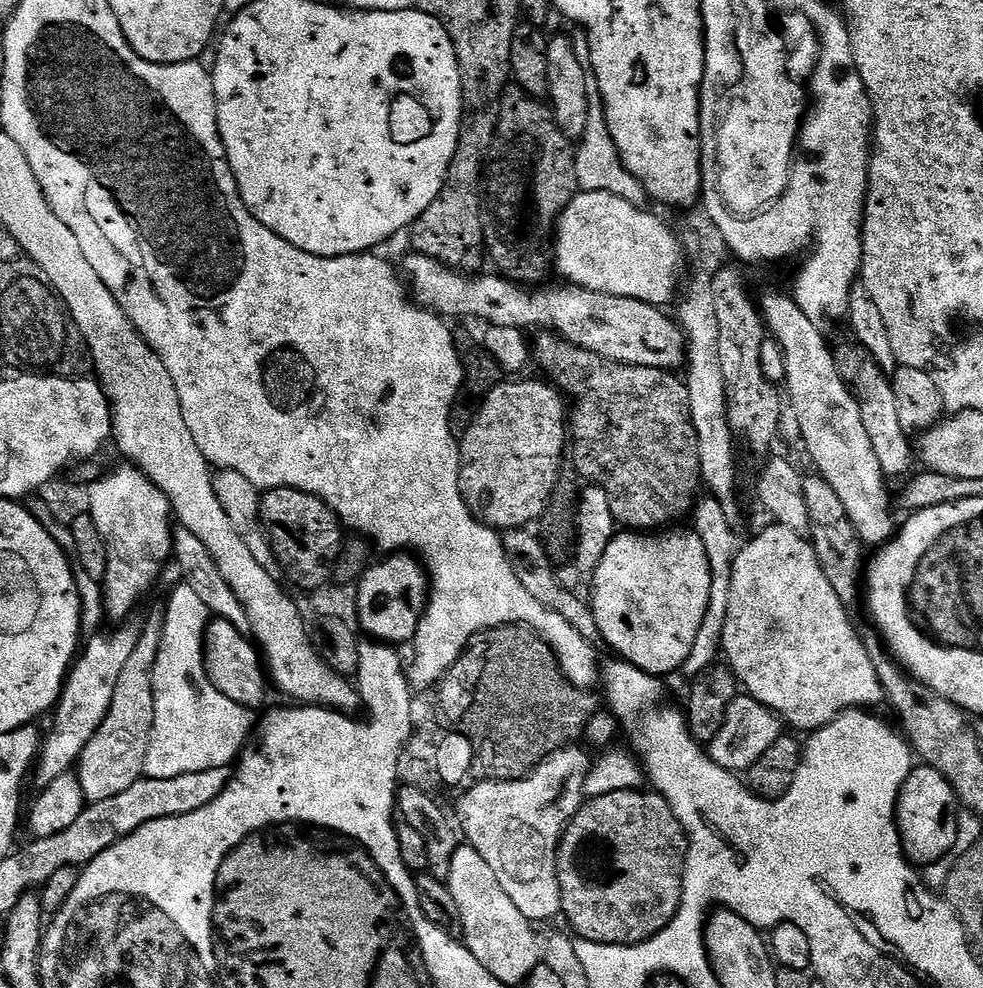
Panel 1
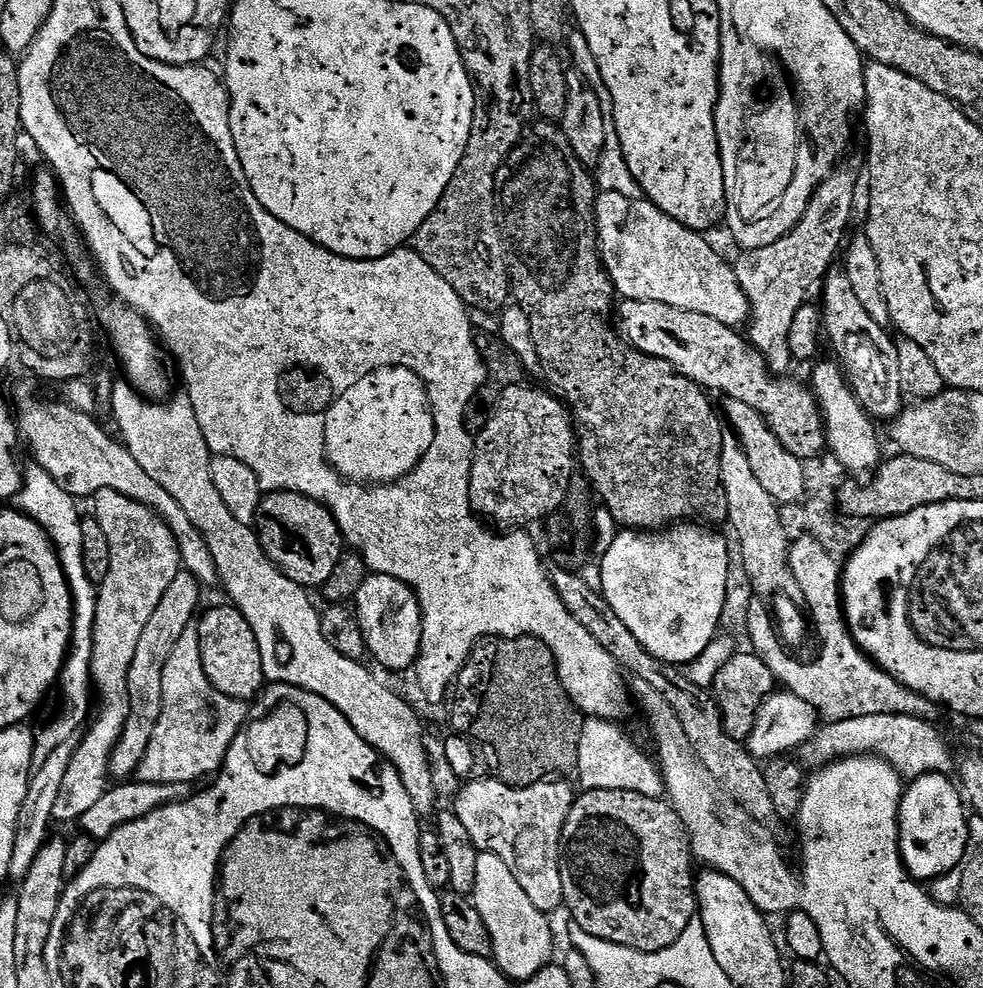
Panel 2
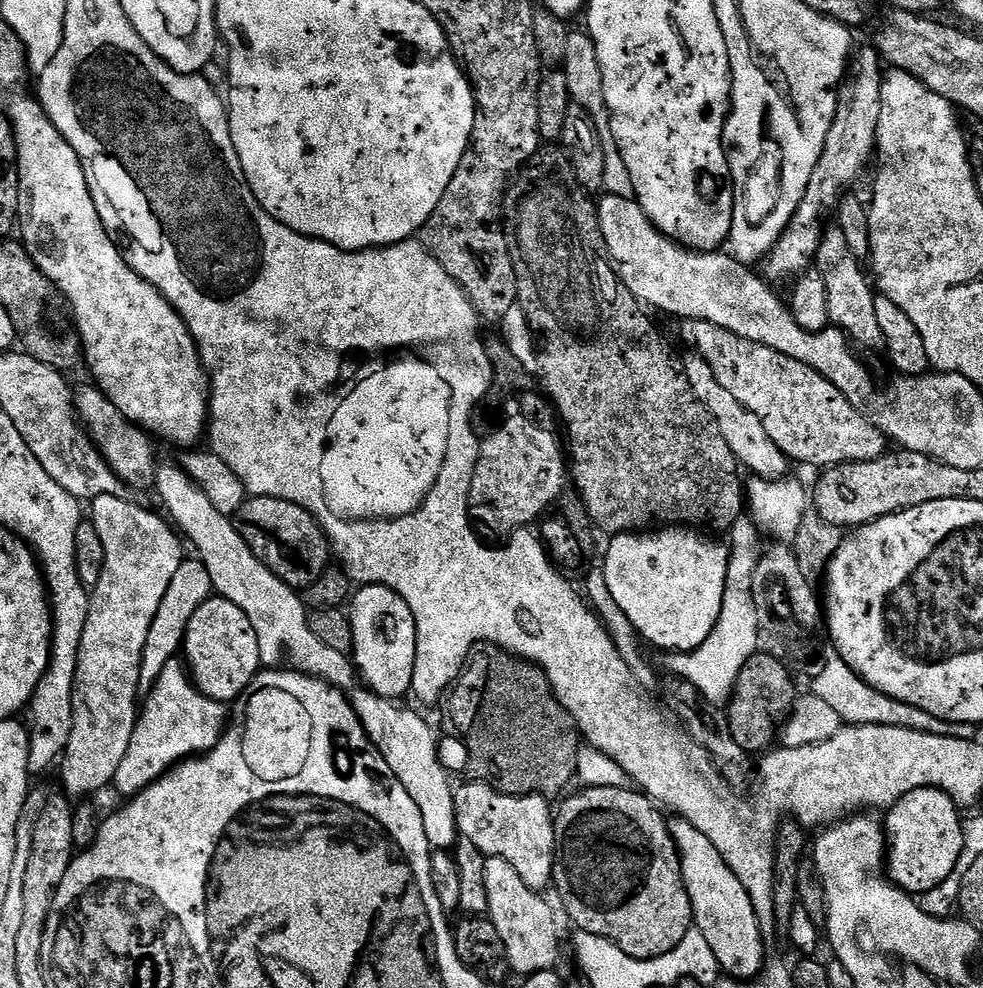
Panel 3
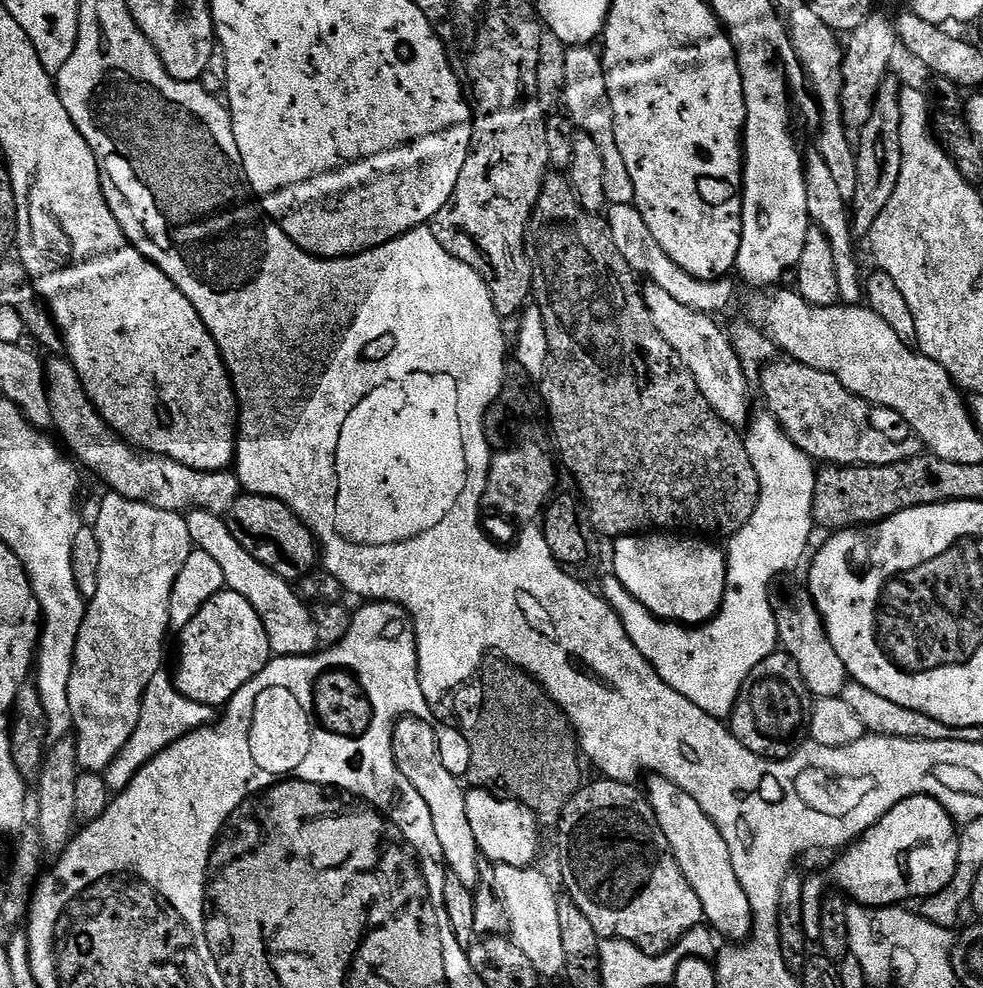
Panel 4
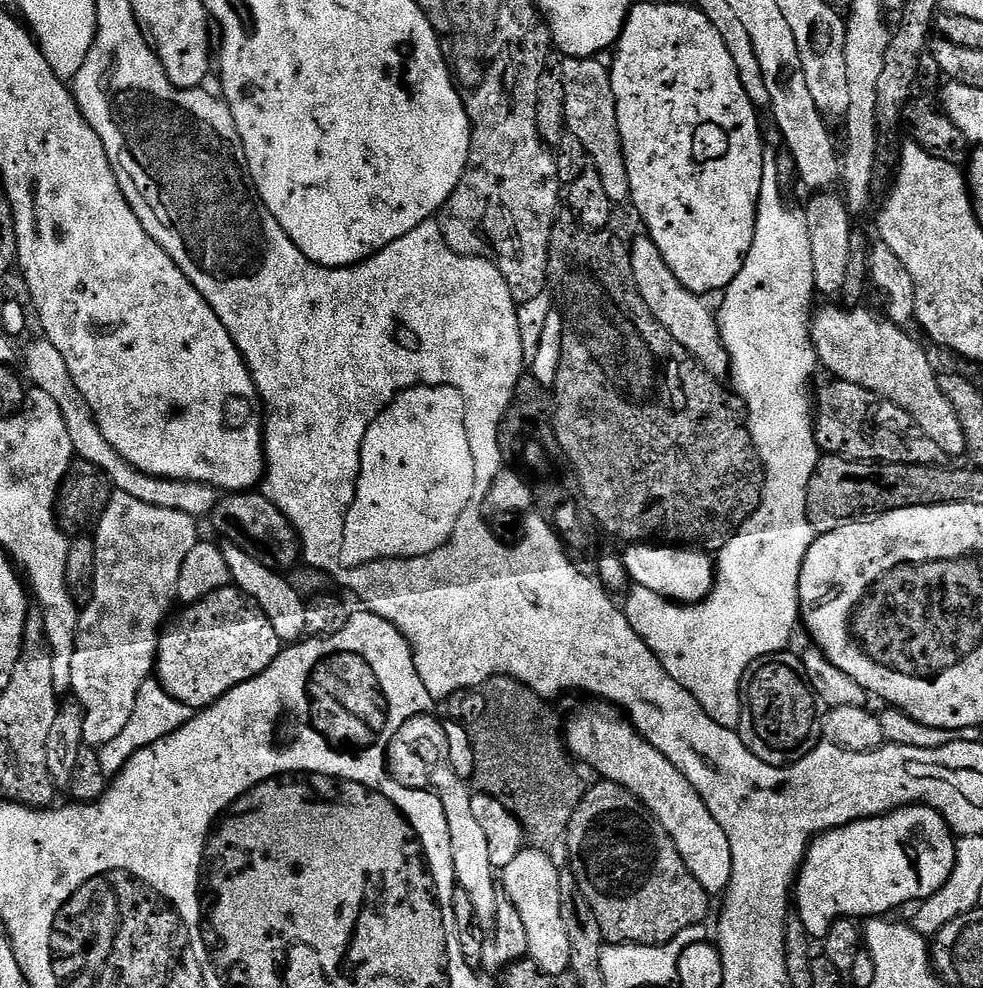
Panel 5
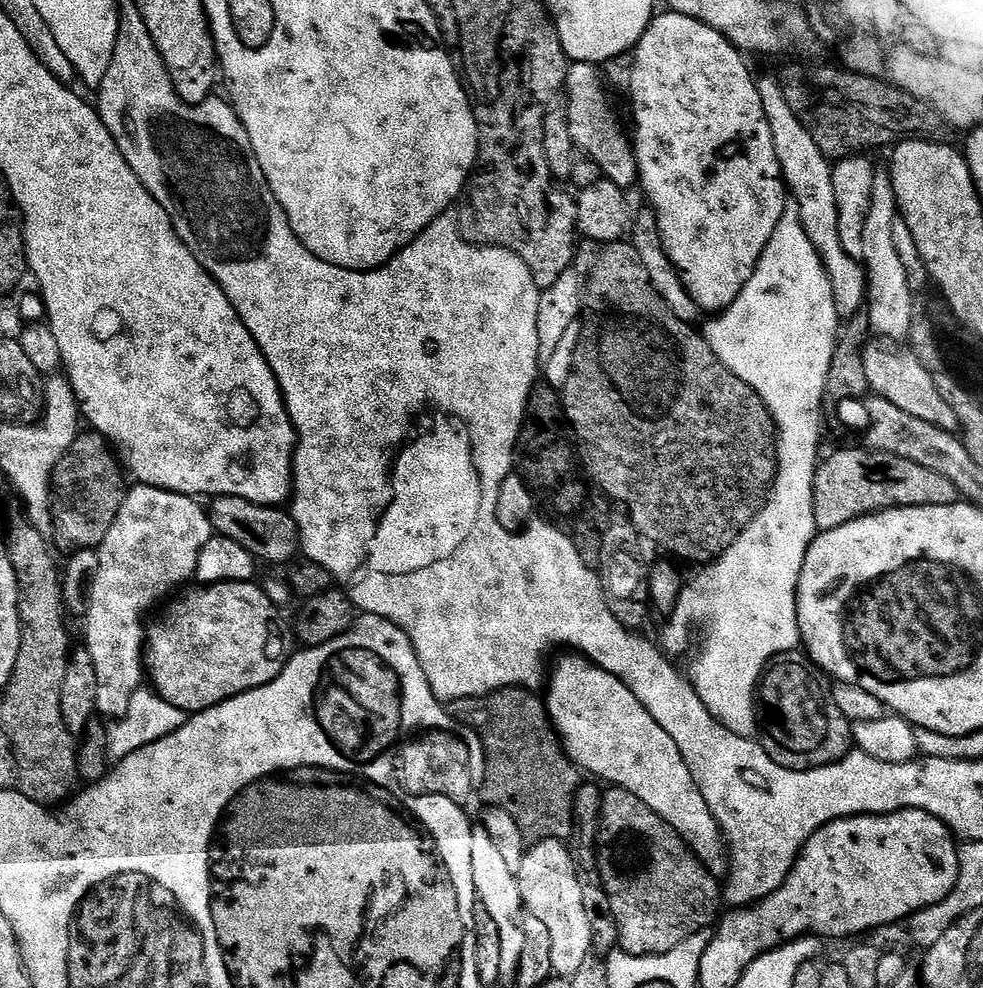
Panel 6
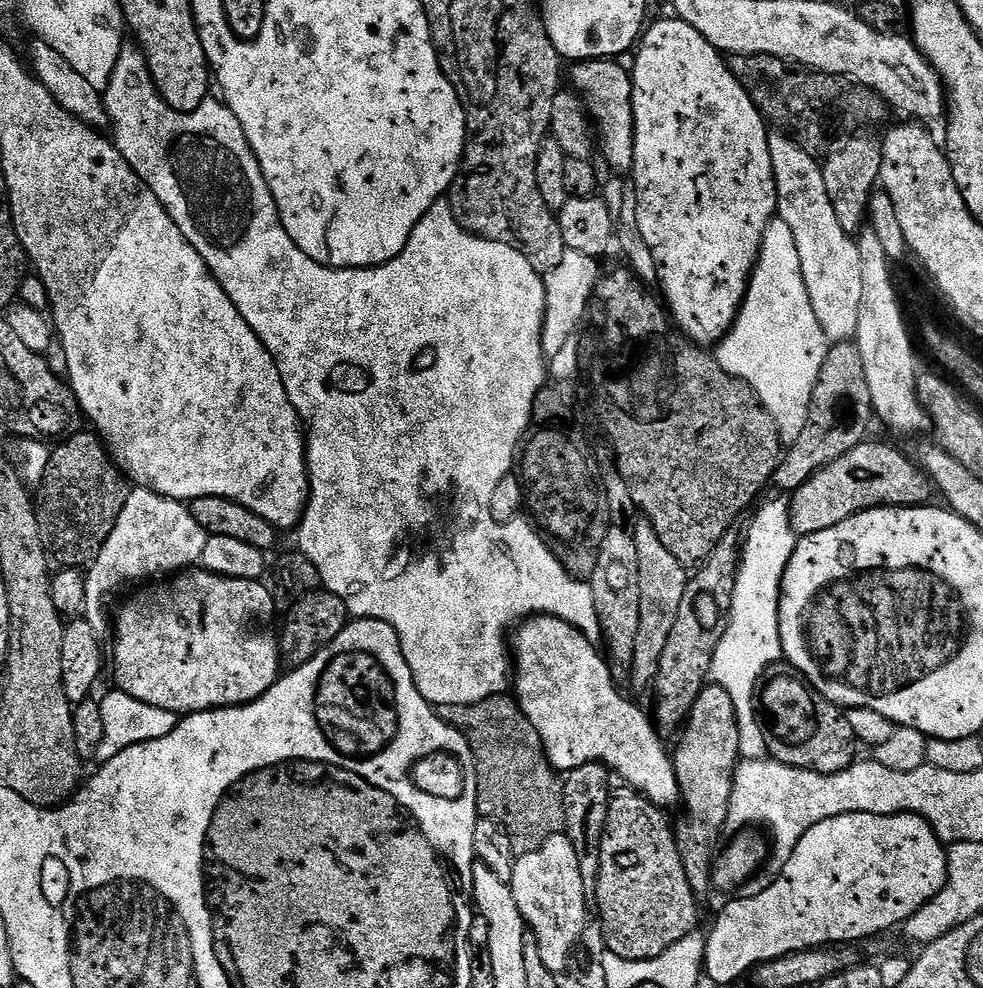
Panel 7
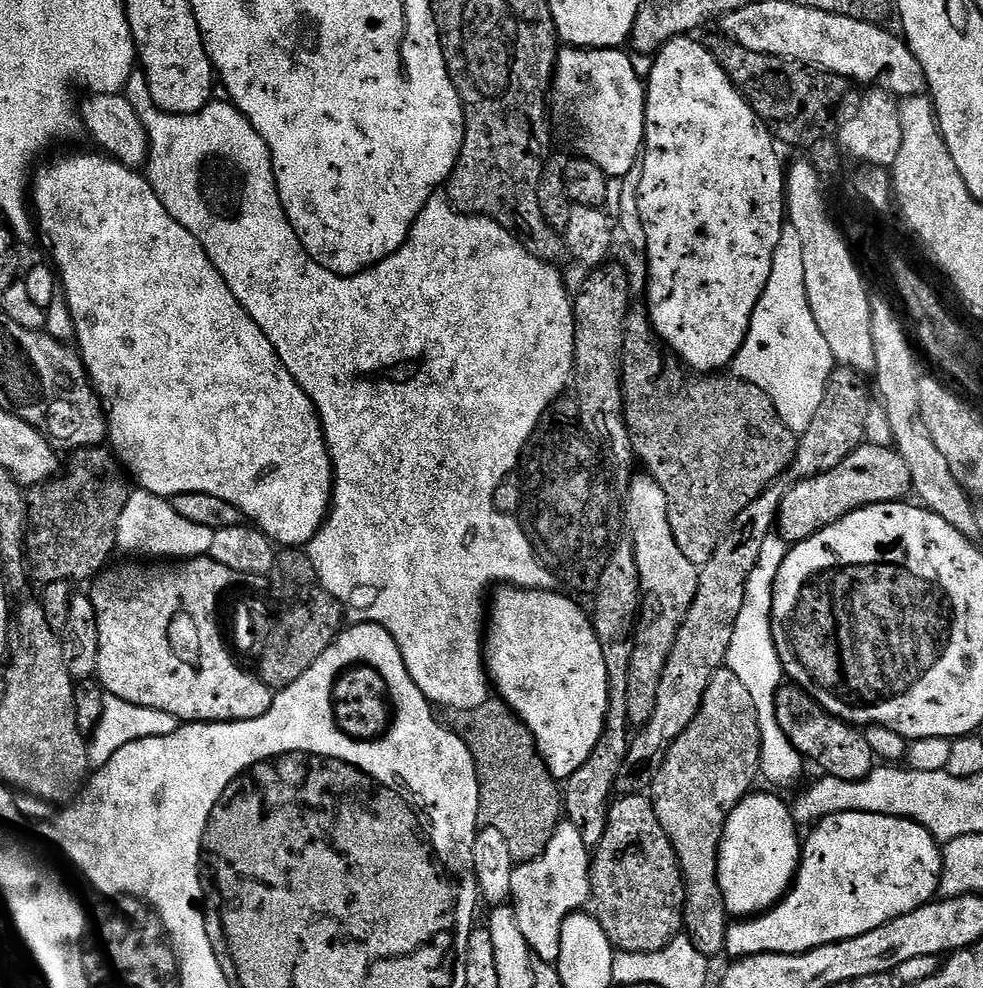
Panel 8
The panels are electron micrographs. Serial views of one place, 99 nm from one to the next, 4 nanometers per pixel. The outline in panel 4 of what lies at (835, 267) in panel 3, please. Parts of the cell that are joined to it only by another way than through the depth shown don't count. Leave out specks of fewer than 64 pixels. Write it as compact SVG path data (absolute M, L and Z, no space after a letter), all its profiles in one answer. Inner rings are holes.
M819 151L805 157L804 181L807 184L807 210L809 219L823 232L831 244L837 270L838 288L841 301L849 306L861 303L864 298L864 280L858 274L858 264L854 252L855 239L852 234L851 213L848 202L839 191L838 182L834 179L833 171L826 164L825 158Z

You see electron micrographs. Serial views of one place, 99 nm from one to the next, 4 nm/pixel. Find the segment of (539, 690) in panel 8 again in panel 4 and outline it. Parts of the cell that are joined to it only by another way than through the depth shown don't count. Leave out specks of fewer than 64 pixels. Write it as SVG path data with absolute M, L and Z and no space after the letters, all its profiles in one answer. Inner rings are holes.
M649 780L652 781L648 784L647 803L650 805L651 815L666 834L686 882L698 894L705 921L721 937L729 936L732 939L729 941L747 941L752 934L750 902L746 898L746 890L742 890L742 882L738 882L738 874L734 874L730 850L718 826L705 814L702 806L698 806L696 799L686 794L686 790L682 790L675 780Z

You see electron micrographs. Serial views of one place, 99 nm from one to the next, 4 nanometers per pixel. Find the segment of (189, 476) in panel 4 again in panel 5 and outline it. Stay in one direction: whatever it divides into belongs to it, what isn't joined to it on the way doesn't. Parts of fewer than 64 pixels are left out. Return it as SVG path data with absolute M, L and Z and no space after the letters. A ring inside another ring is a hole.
M47 338L39 339L34 341L25 350L24 368L28 371L29 378L36 383L34 385L35 391L45 392L47 396L58 404L58 410L62 410L62 418L66 422L66 430L70 432L73 453L83 463L95 466L96 471L106 477L109 485L116 492L126 494L130 498L138 498L138 502L146 502L146 506L162 506L162 510L178 510L182 514L193 518L201 518L200 516L204 516L204 518L211 517L212 511L216 509L218 503L217 489L211 488L209 484L199 484L198 482L190 482L189 480L163 480L160 476L147 476L146 473L140 472L134 466L130 466L130 462L126 462L122 458L122 454L118 454L118 450L114 450L114 446L110 446L110 442L106 442L106 438L102 434L102 430L98 426L98 422L94 418L90 406L86 402L86 398L82 398L78 386L74 386L74 378L66 366L66 358L62 358L62 354L58 354L56 347Z

